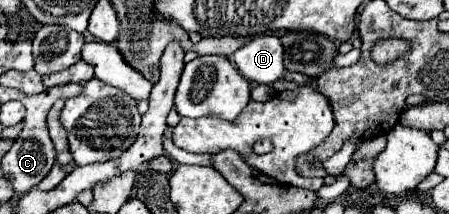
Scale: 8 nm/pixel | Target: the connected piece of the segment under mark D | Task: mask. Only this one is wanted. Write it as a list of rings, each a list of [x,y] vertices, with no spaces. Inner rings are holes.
[[[260,35],[232,53],[232,61],[238,71],[248,79],[264,85],[272,85],[284,79],[284,47],[278,35]]]

